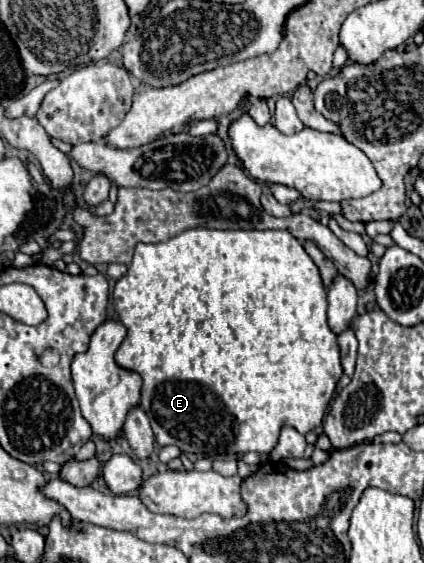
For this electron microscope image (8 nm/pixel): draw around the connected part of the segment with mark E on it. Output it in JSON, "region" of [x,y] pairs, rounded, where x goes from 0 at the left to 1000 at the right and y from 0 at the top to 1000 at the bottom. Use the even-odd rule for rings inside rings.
{"region":[[[453,405],[377,433],[325,433],[316,444],[316,462],[302,472],[302,487],[283,494],[269,508],[264,536],[283,572],[302,583],[302,597],[274,622],[274,643],[288,654],[316,657],[335,668],[330,721],[349,735],[368,785],[377,792],[410,789],[439,806],[467,806],[495,817],[542,817],[542,810],[561,810],[575,803],[608,803],[618,813],[613,824],[623,824],[637,817],[637,806],[651,796],[660,764],[670,757],[689,757],[708,771],[722,771],[759,757],[759,742],[788,703],[792,682],[811,661],[802,647],[802,615],[797,615],[797,597],[774,579],[769,512],[759,504],[750,472],[717,448],[708,426],[679,416],[679,409]]]}

